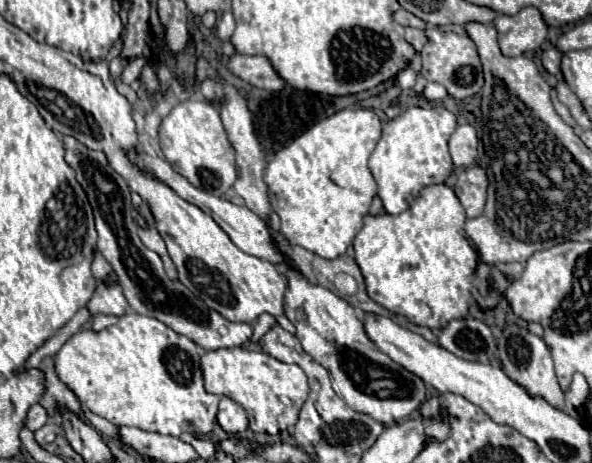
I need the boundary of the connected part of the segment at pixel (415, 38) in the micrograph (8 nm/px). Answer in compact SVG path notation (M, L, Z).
M405 28L405 38L409 44L413 44L413 48L419 52L423 48L423 44L427 42L425 38L425 32L419 30L419 28Z

